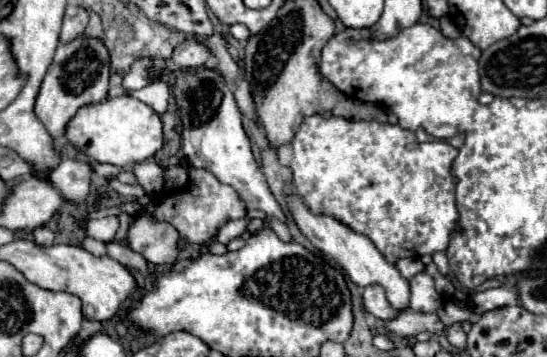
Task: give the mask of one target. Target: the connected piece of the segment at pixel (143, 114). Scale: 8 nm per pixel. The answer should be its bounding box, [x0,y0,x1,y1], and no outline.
[66,94,164,166]

